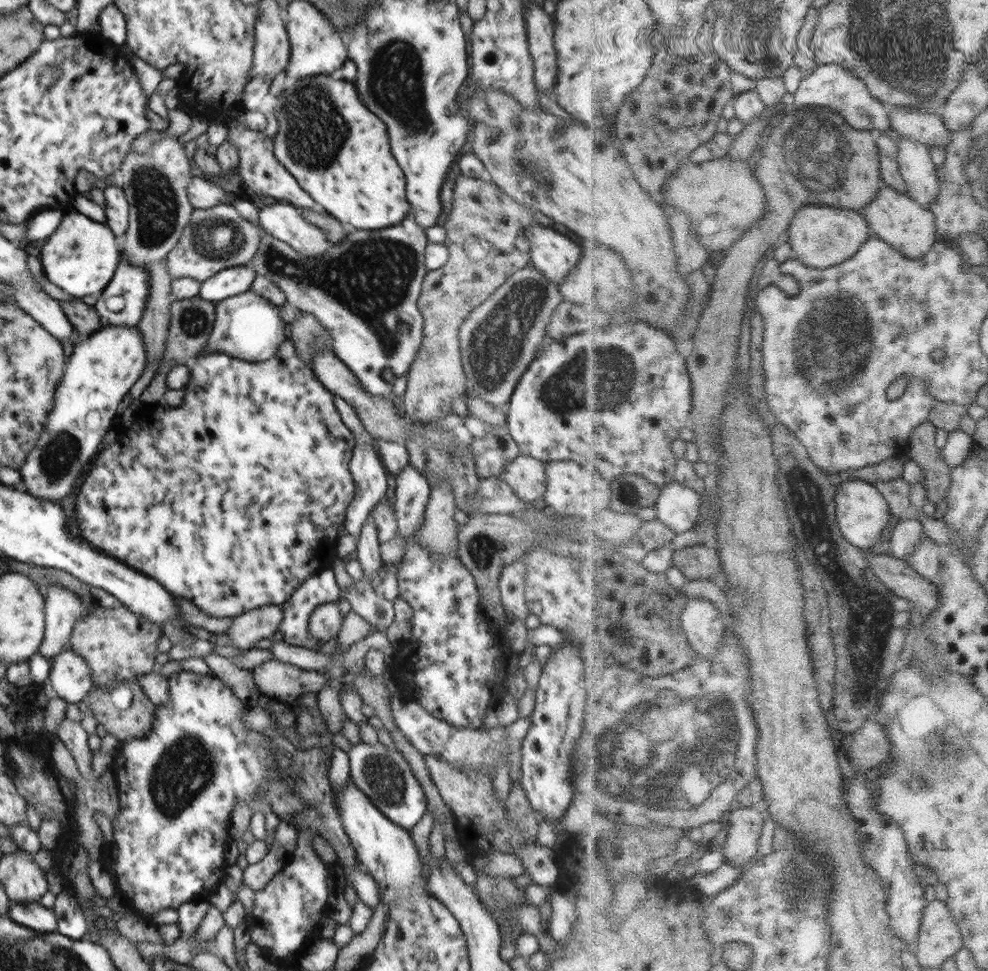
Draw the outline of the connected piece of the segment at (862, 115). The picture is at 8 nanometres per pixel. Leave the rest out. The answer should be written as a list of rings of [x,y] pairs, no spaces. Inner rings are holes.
[[[838,63],[819,66],[808,78],[802,81],[800,90],[795,94],[794,108],[832,107],[839,110],[844,118],[858,130],[873,131],[877,134],[894,128],[891,108],[878,100],[870,92],[866,82],[854,74],[852,69]]]

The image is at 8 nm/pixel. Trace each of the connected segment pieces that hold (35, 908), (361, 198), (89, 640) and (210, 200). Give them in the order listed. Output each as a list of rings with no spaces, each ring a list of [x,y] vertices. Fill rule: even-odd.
[[[10,901],[8,916],[14,922],[35,930],[36,932],[52,932],[57,930],[57,918],[53,909],[40,903],[16,903]]]
[[[326,74],[307,76],[298,82],[302,88],[294,87],[269,106],[279,122],[279,131],[274,138],[274,154],[294,176],[298,184],[312,198],[324,206],[336,220],[352,224],[362,230],[378,230],[380,226],[400,224],[410,204],[406,200],[406,180],[396,164],[390,146],[386,124],[374,116],[358,98],[356,88],[342,79],[333,79]]]
[[[81,597],[91,612],[76,621],[68,647],[89,664],[94,688],[114,686],[122,680],[138,678],[157,670],[154,659],[162,636],[160,627],[150,623],[146,617],[138,617],[124,605],[105,608],[98,602],[94,603],[93,598]]]
[[[192,177],[187,186],[187,197],[194,209],[208,209],[226,202],[226,192],[218,185],[218,178]]]

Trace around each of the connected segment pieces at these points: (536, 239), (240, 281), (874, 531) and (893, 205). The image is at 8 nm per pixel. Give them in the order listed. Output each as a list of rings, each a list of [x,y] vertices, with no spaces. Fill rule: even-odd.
[[[537,222],[527,228],[531,264],[557,285],[578,264],[582,254],[582,240],[580,244],[576,244],[568,236],[564,236],[566,232],[568,226],[560,230],[539,225]]]
[[[250,265],[225,268],[200,283],[198,296],[211,303],[228,300],[236,294],[250,291],[257,275]]]
[[[859,479],[844,483],[840,487],[836,499],[838,501],[838,518],[842,530],[845,532],[845,537],[870,553],[871,548],[880,544],[882,534],[892,520],[892,508],[891,504],[888,504],[888,499],[884,497],[884,494],[874,483]]]
[[[888,184],[881,188],[877,199],[867,208],[868,220],[874,231],[910,258],[919,259],[928,255],[941,239],[936,213]]]

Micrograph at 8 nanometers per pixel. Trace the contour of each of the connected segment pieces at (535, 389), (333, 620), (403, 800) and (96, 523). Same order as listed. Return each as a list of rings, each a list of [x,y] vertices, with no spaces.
[[[619,320],[610,328],[599,328],[598,330],[582,331],[570,336],[564,336],[560,340],[547,340],[544,342],[541,351],[533,362],[528,366],[527,372],[520,378],[510,398],[510,408],[506,416],[506,427],[509,435],[519,446],[522,455],[543,461],[545,464],[550,461],[570,459],[585,467],[595,469],[598,467],[605,478],[612,482],[617,476],[628,474],[644,475],[658,486],[664,488],[672,482],[677,481],[677,463],[674,455],[674,442],[681,438],[682,429],[694,414],[694,380],[692,379],[689,360],[678,352],[676,341],[668,330],[652,326],[646,320]]]
[[[339,601],[317,606],[310,616],[311,636],[323,642],[335,638],[342,628],[345,610],[345,606]]]
[[[376,741],[372,743],[351,744],[347,752],[349,756],[350,776],[369,796],[372,804],[400,828],[410,832],[424,816],[427,809],[427,798],[421,785],[416,779],[414,771],[402,757],[401,752]]]
[[[288,338],[280,344],[276,355],[266,361],[249,362],[225,353],[206,352],[198,356],[189,370],[190,382],[183,389],[181,406],[142,404],[134,424],[119,428],[116,441],[98,452],[92,470],[74,496],[74,516],[79,522],[80,536],[94,548],[156,580],[170,594],[189,600],[214,618],[234,618],[264,605],[282,605],[309,576],[331,568],[336,558],[339,531],[345,524],[347,508],[356,491],[349,470],[355,436],[342,422],[334,405],[334,394],[300,361],[294,342]]]

